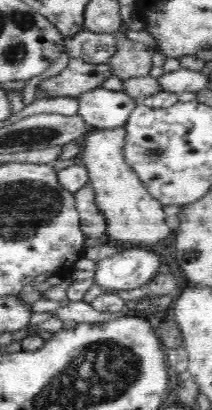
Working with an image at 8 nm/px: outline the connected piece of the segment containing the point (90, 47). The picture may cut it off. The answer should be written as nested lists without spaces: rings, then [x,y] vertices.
[[[80,30],[64,40],[64,50],[70,58],[87,63],[104,64],[116,52],[116,37],[113,33],[98,33]]]

